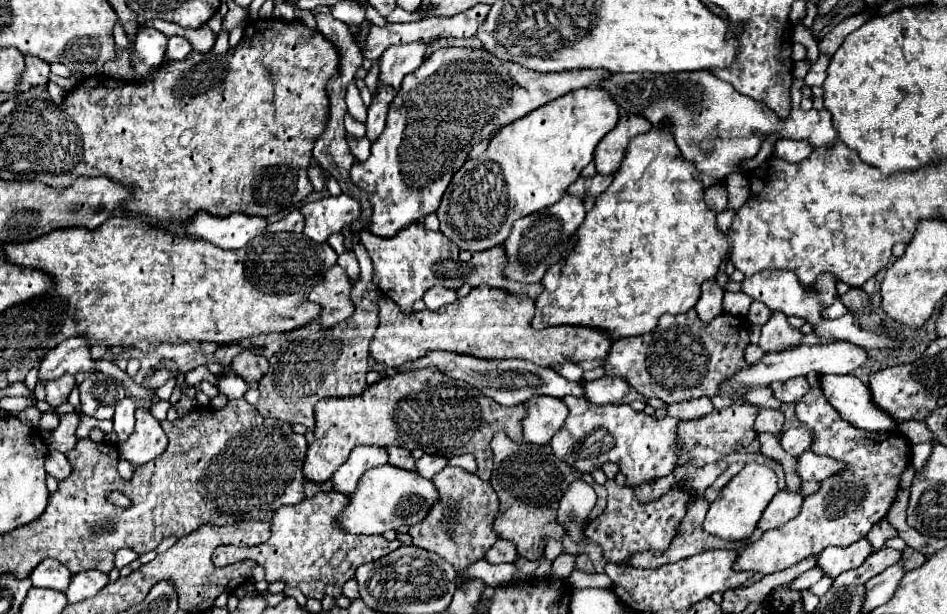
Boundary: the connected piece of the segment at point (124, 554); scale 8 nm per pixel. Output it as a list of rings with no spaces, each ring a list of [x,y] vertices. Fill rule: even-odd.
[[[123,548],[123,550],[117,550],[117,554],[115,554],[115,568],[123,568],[123,566],[127,566],[127,564],[131,564],[133,560],[137,560],[139,556],[133,552],[133,550],[127,550],[127,548]]]

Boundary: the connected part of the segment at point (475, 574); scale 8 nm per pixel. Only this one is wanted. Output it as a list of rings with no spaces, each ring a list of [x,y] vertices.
[[[479,560],[473,566],[469,566],[461,576],[463,578],[479,578],[479,580],[495,586],[495,584],[507,584],[507,582],[511,582],[515,574],[517,574],[517,564],[515,562],[493,566],[487,560]]]

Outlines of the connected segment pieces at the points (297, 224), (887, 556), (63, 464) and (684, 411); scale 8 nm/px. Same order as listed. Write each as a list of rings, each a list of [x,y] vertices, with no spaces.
[[[297,208],[291,210],[285,218],[267,226],[269,232],[303,232],[303,228],[305,228],[305,220]]]
[[[885,546],[885,548],[877,550],[877,552],[873,552],[859,568],[849,570],[849,572],[837,576],[833,580],[833,588],[841,588],[841,586],[863,586],[873,576],[881,574],[885,568],[897,564],[899,560],[901,560],[901,552]]]
[[[51,450],[51,452],[47,454],[45,470],[47,470],[47,474],[51,474],[51,476],[57,478],[57,480],[65,480],[65,478],[71,474],[71,466],[69,466],[65,454],[61,454],[61,452],[57,452],[57,450]]]
[[[702,396],[697,400],[687,400],[687,402],[681,402],[681,404],[673,404],[673,406],[667,406],[667,414],[669,416],[675,416],[679,420],[695,420],[711,414],[715,408],[713,408],[713,402],[711,398]]]

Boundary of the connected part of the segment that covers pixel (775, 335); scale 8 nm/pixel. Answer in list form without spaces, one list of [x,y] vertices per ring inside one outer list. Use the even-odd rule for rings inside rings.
[[[773,312],[773,318],[763,326],[759,346],[763,348],[765,354],[771,354],[771,352],[787,350],[791,346],[799,346],[803,342],[803,338],[805,338],[805,334],[801,330],[795,330],[787,324],[785,314]]]

